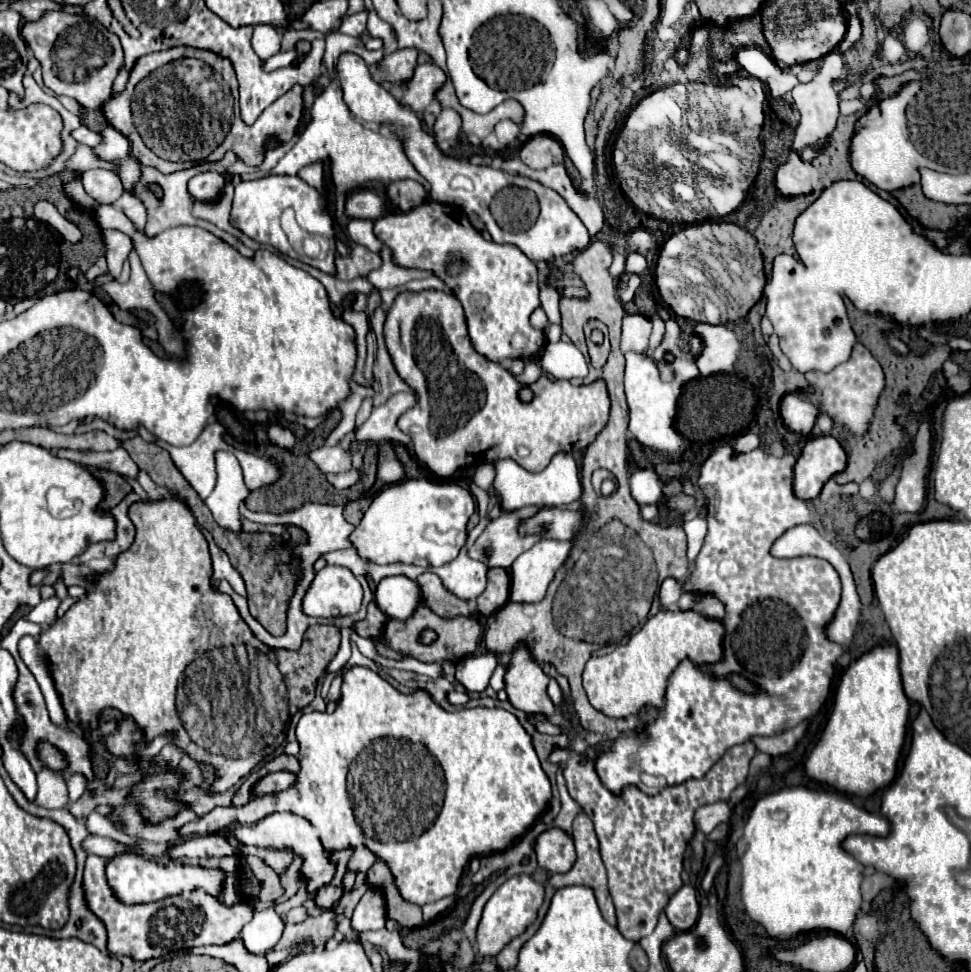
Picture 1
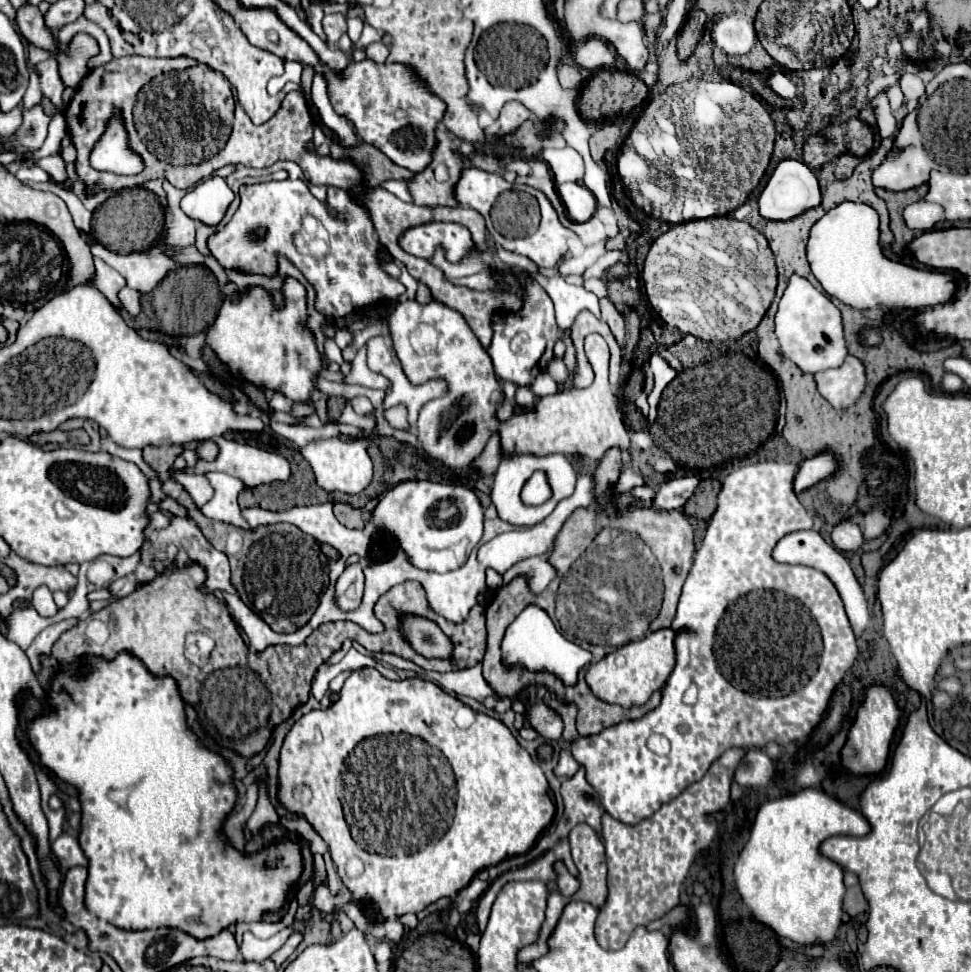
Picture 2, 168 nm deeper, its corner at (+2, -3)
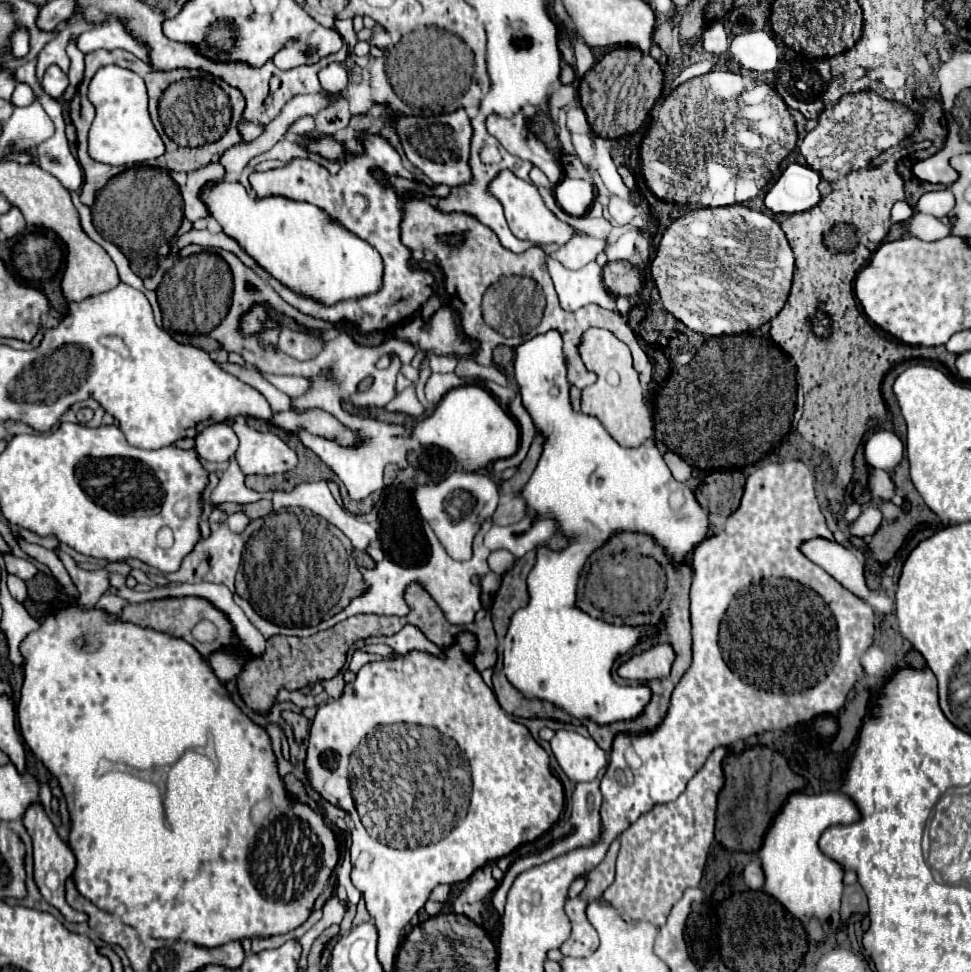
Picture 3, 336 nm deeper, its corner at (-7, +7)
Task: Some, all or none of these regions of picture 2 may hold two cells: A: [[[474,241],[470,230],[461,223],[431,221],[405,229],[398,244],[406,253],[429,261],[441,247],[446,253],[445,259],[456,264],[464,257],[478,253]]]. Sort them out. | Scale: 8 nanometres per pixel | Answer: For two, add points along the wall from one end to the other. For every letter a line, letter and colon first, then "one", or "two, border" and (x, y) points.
A: one

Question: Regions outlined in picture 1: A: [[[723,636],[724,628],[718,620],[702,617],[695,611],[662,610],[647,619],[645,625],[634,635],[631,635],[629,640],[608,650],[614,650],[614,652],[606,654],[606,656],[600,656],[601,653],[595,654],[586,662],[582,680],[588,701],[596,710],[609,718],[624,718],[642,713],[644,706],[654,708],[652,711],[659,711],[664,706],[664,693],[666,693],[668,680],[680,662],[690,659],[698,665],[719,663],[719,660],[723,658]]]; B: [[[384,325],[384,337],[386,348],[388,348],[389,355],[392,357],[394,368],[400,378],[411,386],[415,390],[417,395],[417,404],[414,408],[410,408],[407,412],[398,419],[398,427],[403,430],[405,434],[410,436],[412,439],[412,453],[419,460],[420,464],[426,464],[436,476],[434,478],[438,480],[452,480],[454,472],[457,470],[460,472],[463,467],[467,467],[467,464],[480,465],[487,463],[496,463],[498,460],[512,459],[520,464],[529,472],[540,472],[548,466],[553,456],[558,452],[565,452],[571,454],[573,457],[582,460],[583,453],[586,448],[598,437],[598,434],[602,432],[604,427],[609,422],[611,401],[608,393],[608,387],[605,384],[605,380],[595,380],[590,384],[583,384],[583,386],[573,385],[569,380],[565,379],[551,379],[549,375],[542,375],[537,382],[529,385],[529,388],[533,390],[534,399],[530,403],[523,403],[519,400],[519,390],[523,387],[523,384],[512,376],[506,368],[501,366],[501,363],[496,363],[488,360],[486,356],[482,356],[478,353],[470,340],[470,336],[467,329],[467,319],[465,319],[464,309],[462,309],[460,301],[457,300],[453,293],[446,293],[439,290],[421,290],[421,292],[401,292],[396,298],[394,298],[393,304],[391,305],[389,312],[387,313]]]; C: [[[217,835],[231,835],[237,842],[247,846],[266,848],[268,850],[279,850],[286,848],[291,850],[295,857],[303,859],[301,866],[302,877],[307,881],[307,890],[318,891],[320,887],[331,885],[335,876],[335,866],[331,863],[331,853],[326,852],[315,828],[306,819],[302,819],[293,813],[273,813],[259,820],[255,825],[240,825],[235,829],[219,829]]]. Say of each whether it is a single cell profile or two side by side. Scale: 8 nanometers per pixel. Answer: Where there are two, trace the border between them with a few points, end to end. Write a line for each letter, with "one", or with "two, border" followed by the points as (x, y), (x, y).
A: one
B: one
C: one

